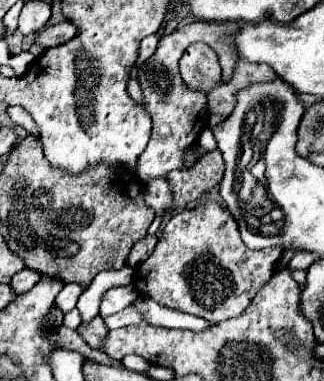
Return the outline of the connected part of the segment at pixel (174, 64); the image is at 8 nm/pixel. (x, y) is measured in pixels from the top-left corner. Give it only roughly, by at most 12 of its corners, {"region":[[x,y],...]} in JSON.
{"region":[[230,22],[188,24],[138,66],[150,142],[136,164],[144,182],[186,168],[208,124],[206,92],[180,80],[192,42],[234,74]]}

